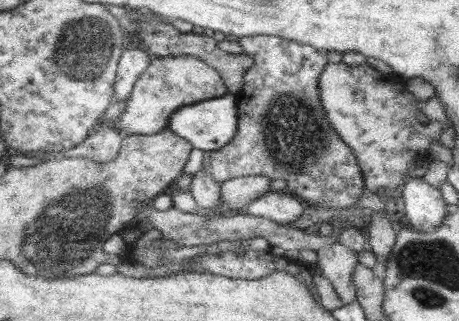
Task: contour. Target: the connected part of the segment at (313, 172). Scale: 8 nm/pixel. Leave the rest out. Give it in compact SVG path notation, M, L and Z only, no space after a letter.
M255 35L255 36L244 36L237 39L238 43L242 46L243 53L248 54L253 59L253 67L250 70L246 70L244 74L244 83L242 91L235 96L237 99L237 110L238 110L238 125L237 132L234 137L224 146L217 150L210 152L210 175L214 181L219 184L225 182L227 179L234 179L237 177L247 175L263 175L269 177L272 180L284 179L287 183L287 189L285 193L289 193L293 197L300 199L308 208L323 207L333 209L345 209L356 206L356 202L360 200L362 192L364 192L364 176L363 171L360 169L354 152L346 147L346 143L342 143L342 139L338 139L338 135L334 133L334 129L328 121L325 109L322 107L320 99L320 90L318 87L319 75L325 68L327 62L327 56L324 52L317 50L308 44L301 44L286 39L280 36L269 36L269 35Z

